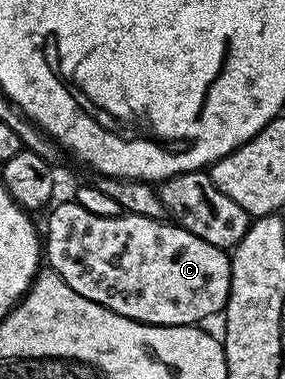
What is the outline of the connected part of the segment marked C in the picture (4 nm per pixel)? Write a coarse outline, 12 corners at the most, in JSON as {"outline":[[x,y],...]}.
{"outline":[[46,212],[45,259],[121,317],[224,310],[231,256],[174,221]]}

